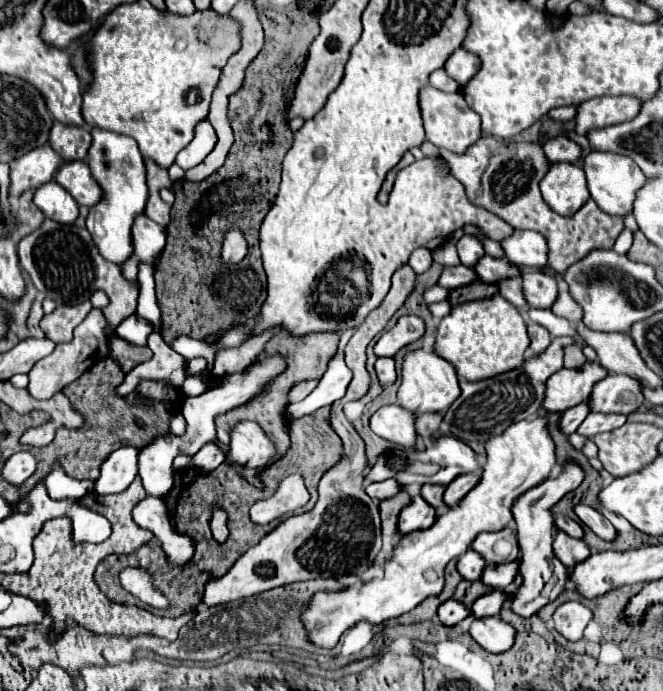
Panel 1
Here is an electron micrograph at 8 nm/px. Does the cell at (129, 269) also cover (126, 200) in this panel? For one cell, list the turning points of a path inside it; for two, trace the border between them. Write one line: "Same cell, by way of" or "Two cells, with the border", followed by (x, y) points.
Two cells, with the border (121, 266), (133, 254), (134, 242), (131, 240), (131, 230), (135, 218), (139, 217), (139, 214), (144, 214)

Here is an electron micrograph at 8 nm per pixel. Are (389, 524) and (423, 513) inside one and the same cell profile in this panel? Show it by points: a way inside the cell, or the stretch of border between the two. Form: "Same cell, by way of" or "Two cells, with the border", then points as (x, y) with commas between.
Two cells, with the border (399, 532), (399, 514), (402, 512), (403, 508), (406, 508), (410, 504), (411, 499)

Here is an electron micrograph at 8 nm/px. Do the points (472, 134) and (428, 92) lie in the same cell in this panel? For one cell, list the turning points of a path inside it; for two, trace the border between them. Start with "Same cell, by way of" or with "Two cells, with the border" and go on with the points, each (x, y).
Same cell, by way of (473, 130)

